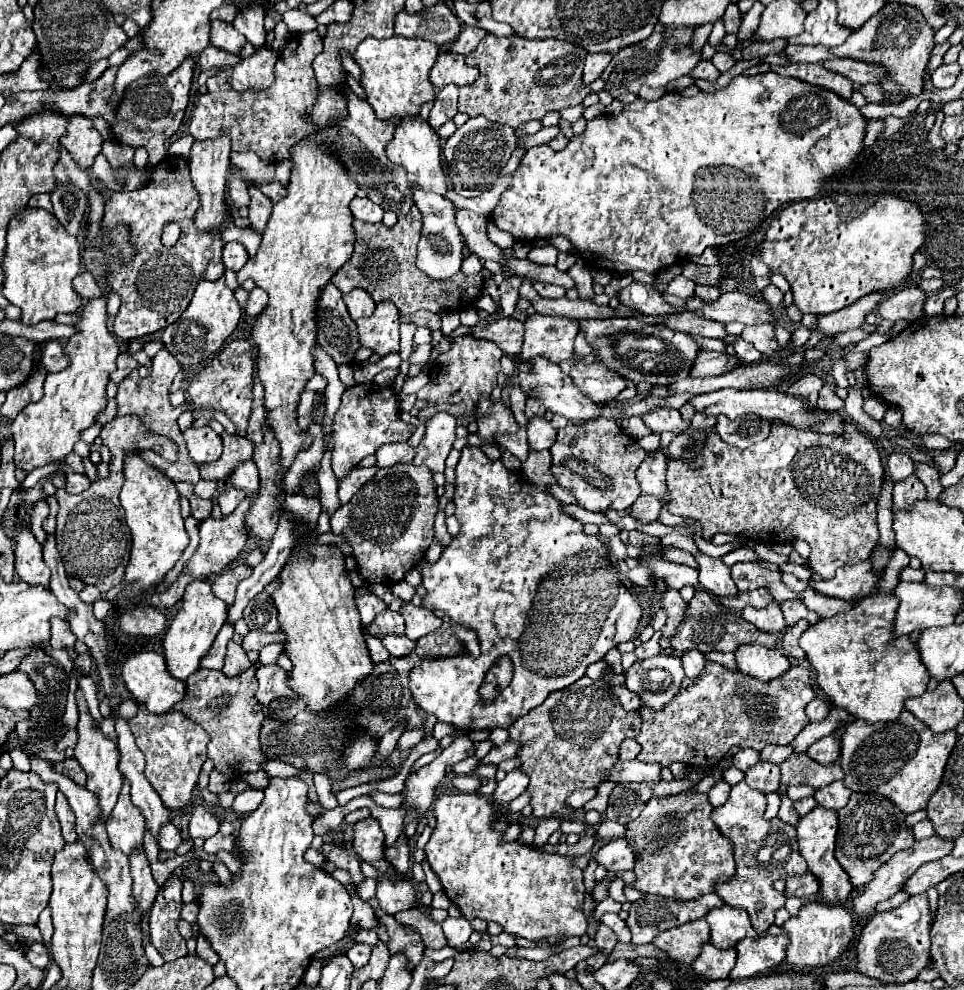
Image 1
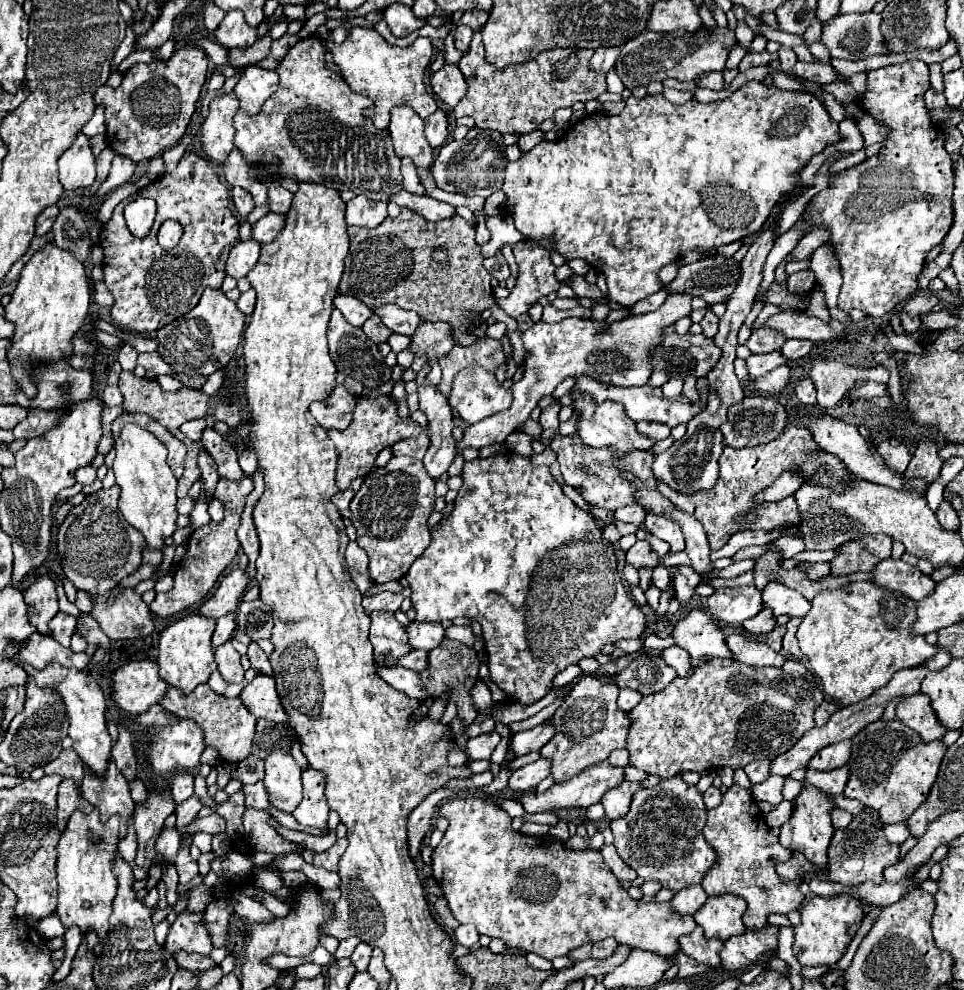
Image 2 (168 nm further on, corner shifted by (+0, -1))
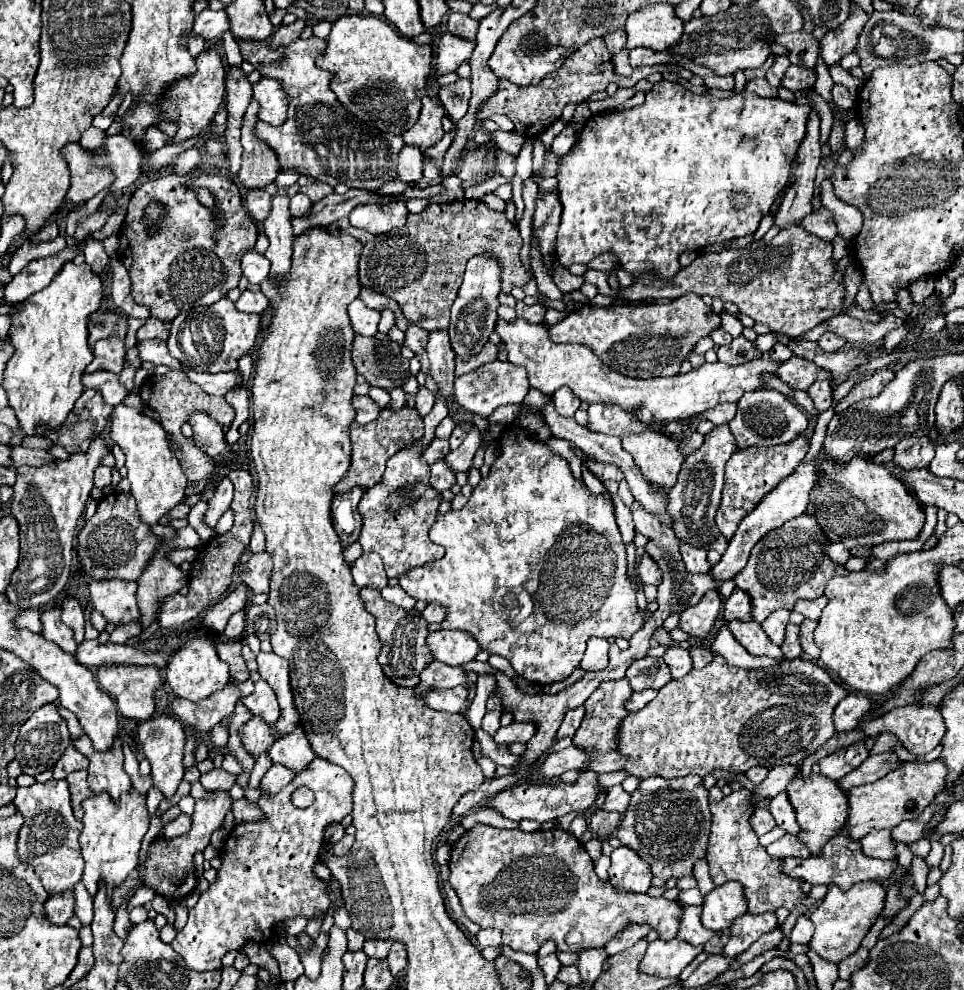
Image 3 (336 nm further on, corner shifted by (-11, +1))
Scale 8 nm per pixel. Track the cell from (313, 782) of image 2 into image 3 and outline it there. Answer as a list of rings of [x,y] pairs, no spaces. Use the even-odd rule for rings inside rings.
[[[314,758],[300,774],[298,774],[286,788],[278,794],[268,794],[262,790],[258,806],[262,810],[260,822],[242,822],[230,832],[222,848],[222,866],[218,870],[218,878],[206,892],[200,894],[200,900],[194,908],[190,908],[188,924],[178,936],[172,940],[172,948],[184,958],[190,970],[218,970],[222,964],[222,956],[230,950],[240,950],[246,942],[268,942],[274,934],[278,924],[284,920],[302,916],[302,918],[316,918],[322,916],[330,908],[328,884],[314,874],[314,864],[320,860],[320,852],[326,846],[324,830],[326,826],[340,822],[344,816],[352,812],[352,788],[354,780],[346,774],[340,766],[324,760]],[[297,785],[308,786],[314,792],[314,802],[310,808],[300,810],[290,804],[290,796],[297,789]]]

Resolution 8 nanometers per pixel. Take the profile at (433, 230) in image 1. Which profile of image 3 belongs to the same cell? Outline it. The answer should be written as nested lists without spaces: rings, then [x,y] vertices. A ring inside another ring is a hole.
[[[404,146],[398,154],[398,180],[414,182],[422,178],[422,152],[416,146]]]

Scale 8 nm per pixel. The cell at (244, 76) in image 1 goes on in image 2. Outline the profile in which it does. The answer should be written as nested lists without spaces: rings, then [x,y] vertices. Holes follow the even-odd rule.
[[[249,64],[237,86],[235,86],[235,96],[241,104],[241,110],[249,112],[249,114],[257,114],[263,106],[263,102],[277,90],[277,72],[275,70],[267,70],[255,64]]]

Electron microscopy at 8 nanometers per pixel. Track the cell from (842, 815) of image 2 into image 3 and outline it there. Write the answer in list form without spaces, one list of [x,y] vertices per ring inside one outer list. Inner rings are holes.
[[[874,830],[868,836],[864,836],[860,840],[860,844],[862,844],[866,856],[882,858],[882,860],[896,858],[896,844],[890,836],[890,830]]]

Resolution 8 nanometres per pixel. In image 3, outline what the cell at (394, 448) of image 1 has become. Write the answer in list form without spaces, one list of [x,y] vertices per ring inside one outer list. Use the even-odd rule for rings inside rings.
[[[434,438],[432,444],[428,446],[428,450],[424,452],[424,458],[428,460],[428,464],[432,466],[434,462],[442,460],[446,454],[450,452],[450,446],[448,446],[448,440],[440,440],[440,438]]]

